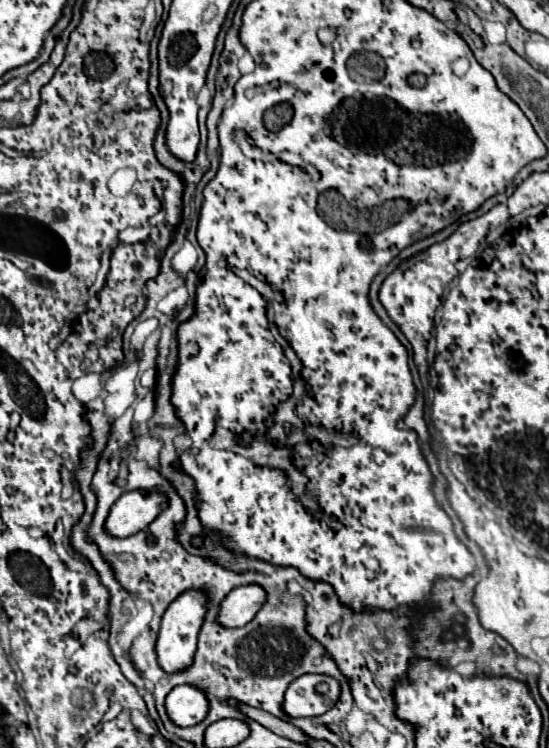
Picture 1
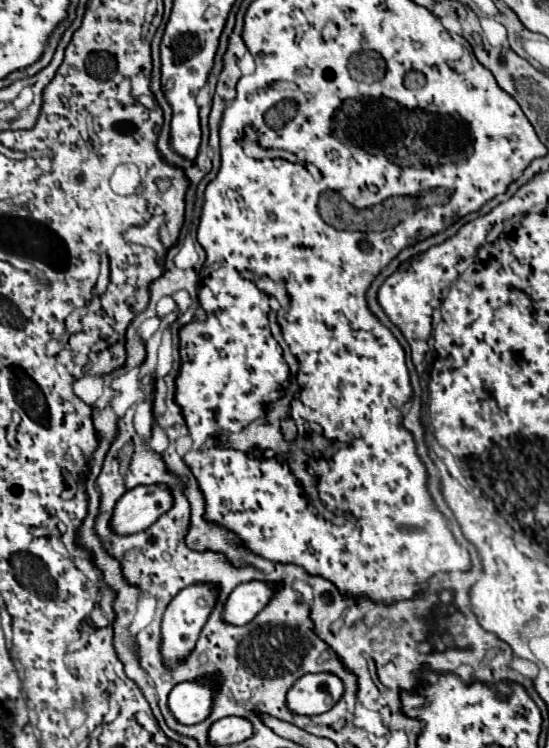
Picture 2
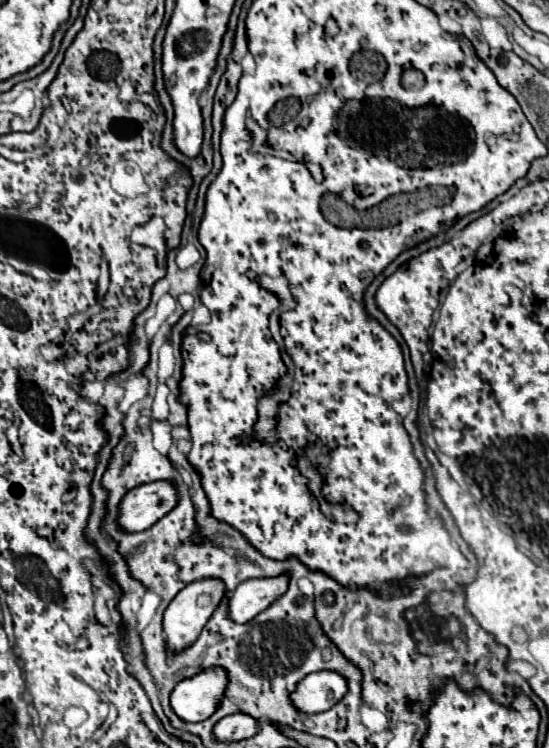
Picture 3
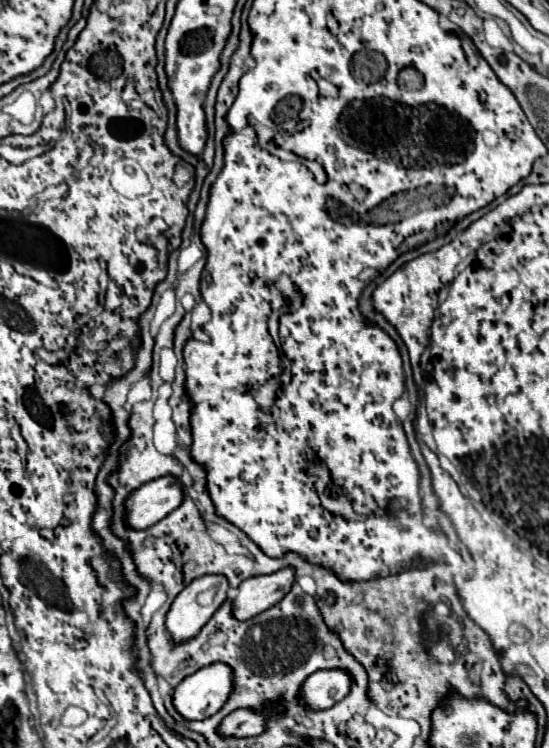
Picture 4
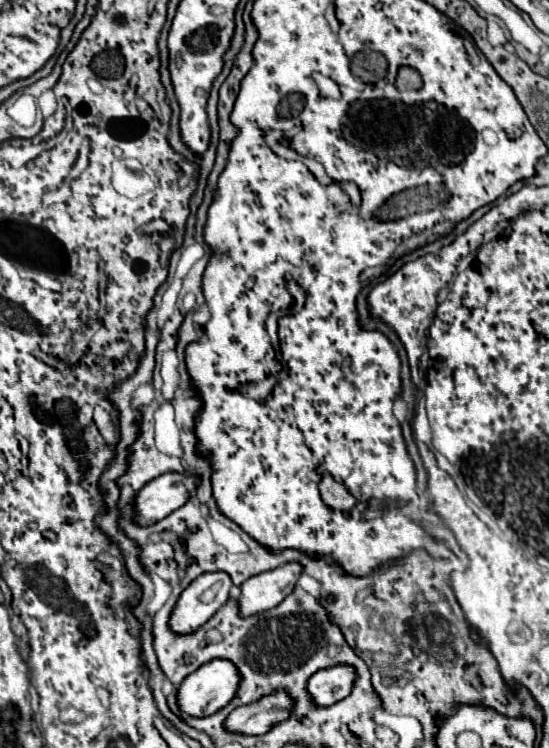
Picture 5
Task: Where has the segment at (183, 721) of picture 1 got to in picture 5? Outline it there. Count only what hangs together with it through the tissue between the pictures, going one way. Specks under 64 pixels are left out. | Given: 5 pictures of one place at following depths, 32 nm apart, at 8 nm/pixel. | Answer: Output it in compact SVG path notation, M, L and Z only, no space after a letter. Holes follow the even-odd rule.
M210 660L182 682L178 690L178 706L190 716L210 716L232 702L236 688L240 688L240 670L236 668L236 664L232 664L230 660Z

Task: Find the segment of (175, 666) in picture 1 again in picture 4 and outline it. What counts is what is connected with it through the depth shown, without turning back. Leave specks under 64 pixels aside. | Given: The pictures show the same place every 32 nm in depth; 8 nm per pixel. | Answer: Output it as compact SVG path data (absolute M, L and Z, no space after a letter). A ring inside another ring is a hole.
M208 574L192 580L190 586L186 586L176 596L166 616L166 628L172 640L182 642L196 636L226 598L228 598L226 576Z

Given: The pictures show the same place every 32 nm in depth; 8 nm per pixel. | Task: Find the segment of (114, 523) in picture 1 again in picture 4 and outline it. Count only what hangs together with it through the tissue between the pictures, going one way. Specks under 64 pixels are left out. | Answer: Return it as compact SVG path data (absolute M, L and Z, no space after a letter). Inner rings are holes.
M176 476L156 478L130 494L126 500L128 518L126 524L132 528L150 528L168 512L176 510L184 500L184 484Z

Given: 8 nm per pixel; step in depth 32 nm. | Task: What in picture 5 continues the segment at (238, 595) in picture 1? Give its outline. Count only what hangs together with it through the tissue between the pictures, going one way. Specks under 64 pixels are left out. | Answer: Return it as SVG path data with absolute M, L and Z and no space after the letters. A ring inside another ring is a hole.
M292 562L274 568L272 572L262 572L258 576L248 578L242 584L242 594L238 596L240 614L252 616L274 608L292 592L292 588L296 588L300 576L302 576L300 564Z

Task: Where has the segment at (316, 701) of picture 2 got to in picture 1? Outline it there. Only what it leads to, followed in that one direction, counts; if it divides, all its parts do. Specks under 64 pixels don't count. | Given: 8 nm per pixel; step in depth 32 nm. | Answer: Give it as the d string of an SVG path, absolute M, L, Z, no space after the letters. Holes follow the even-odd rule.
M304 674L296 678L284 696L284 710L288 716L320 716L328 712L340 698L340 682L324 674Z

